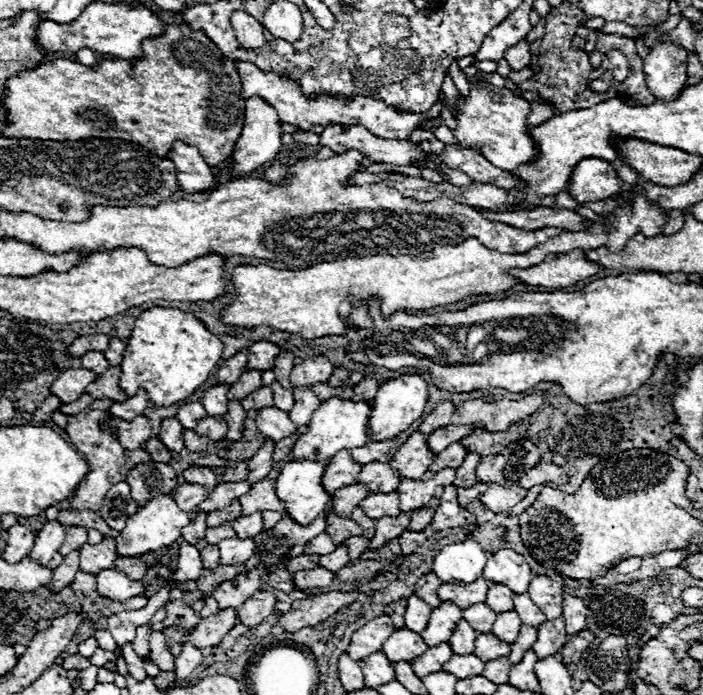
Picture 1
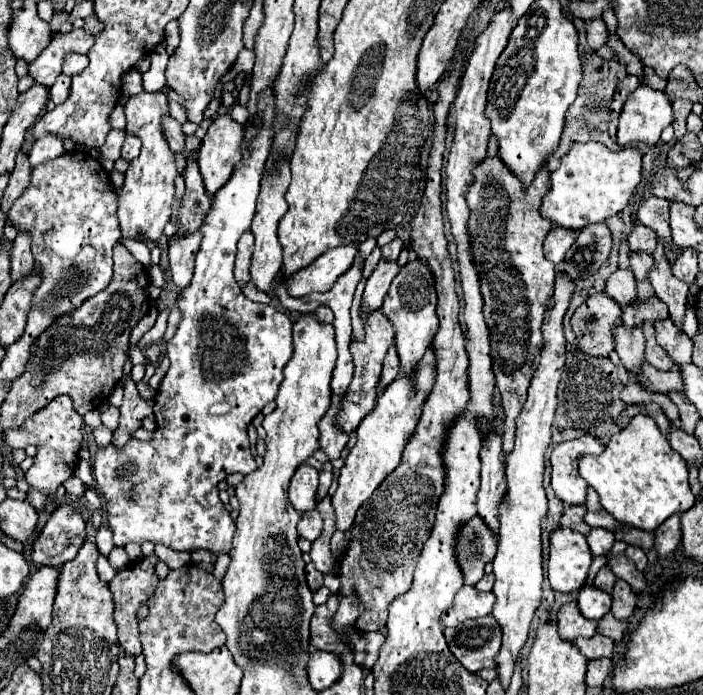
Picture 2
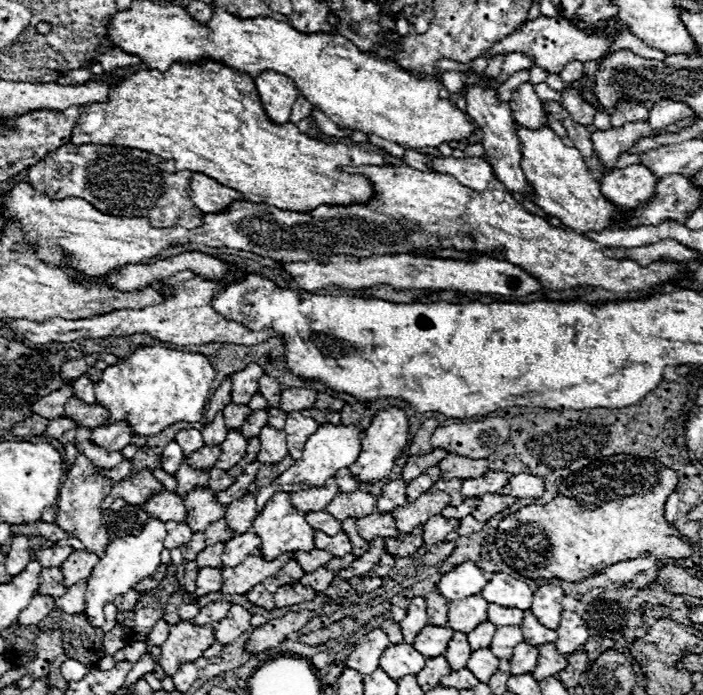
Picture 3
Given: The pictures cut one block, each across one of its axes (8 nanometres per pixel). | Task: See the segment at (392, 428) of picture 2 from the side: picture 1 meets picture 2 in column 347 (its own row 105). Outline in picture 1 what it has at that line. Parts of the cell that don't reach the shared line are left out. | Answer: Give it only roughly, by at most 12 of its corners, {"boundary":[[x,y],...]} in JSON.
{"boundary":[[494,74],[456,106],[462,144],[512,172],[536,160],[530,104]]}

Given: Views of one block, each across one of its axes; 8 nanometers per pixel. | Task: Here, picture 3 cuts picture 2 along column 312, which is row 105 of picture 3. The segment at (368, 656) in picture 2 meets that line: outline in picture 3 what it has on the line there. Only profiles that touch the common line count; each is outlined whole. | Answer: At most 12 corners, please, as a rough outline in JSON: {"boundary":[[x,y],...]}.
{"boundary":[[620,100],[610,116],[612,126],[648,120],[640,102]]}

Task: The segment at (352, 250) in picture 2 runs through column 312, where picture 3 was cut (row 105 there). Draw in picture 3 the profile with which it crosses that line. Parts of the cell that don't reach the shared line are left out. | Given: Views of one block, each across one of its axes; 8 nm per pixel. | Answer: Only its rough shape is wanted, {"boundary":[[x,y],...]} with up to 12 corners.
{"boundary":[[264,72],[254,86],[266,116],[286,124],[298,98],[294,82]]}

